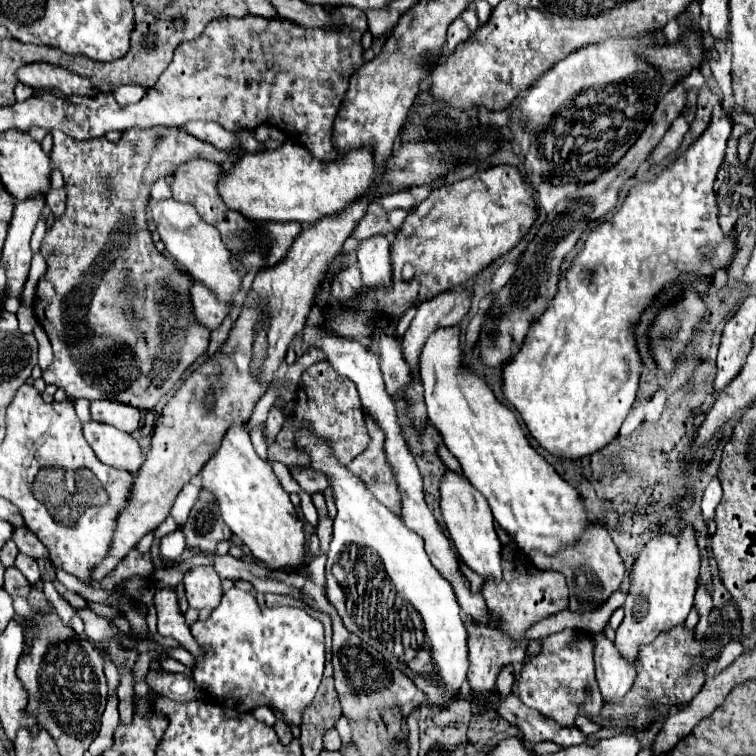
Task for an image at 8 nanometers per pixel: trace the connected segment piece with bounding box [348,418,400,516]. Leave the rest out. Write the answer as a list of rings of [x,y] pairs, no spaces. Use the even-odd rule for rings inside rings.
[[[366,418],[366,426],[370,432],[370,446],[356,456],[348,464],[356,476],[360,476],[368,488],[372,488],[372,494],[388,508],[392,508],[400,516],[400,494],[396,492],[396,480],[392,480],[392,470],[388,468],[388,462],[384,460],[384,436],[380,436],[380,430],[376,430],[376,424],[372,424]]]

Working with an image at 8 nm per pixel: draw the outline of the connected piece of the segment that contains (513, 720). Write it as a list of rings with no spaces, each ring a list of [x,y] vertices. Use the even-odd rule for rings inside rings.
[[[514,694],[504,700],[500,698],[498,706],[498,714],[502,714],[512,726],[516,726],[522,732],[522,738],[530,740],[532,744],[550,740],[568,748],[586,742],[586,736],[578,728],[560,728],[554,720],[548,720],[540,712],[526,708]]]

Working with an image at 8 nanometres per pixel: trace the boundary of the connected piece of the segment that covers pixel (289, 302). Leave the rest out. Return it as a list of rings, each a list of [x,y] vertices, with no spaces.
[[[360,196],[346,210],[310,224],[308,228],[304,228],[304,232],[296,236],[288,254],[276,266],[264,268],[256,274],[250,298],[264,296],[264,300],[268,298],[270,302],[268,308],[272,308],[272,320],[268,328],[268,358],[264,362],[264,372],[268,372],[268,376],[276,376],[276,370],[284,362],[292,338],[298,334],[298,330],[304,328],[306,318],[314,306],[316,292],[324,282],[332,260],[342,252],[344,240],[352,234],[358,220],[364,216],[368,204],[370,204],[370,196]]]

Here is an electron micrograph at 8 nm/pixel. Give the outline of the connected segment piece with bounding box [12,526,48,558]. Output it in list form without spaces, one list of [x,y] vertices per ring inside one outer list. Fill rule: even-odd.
[[[14,528],[14,534],[12,534],[12,540],[16,542],[18,550],[32,556],[32,558],[44,558],[48,556],[48,548],[28,530],[28,528]]]

